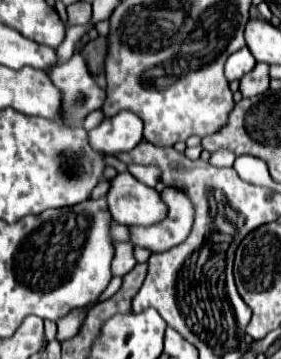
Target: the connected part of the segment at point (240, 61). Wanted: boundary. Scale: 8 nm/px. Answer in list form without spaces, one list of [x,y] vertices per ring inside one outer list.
[[[242,48],[242,50],[234,52],[234,54],[228,58],[224,72],[226,72],[228,82],[232,82],[232,80],[240,80],[240,78],[242,78],[244,74],[248,74],[254,66],[256,66],[254,56],[250,54],[248,48]]]

